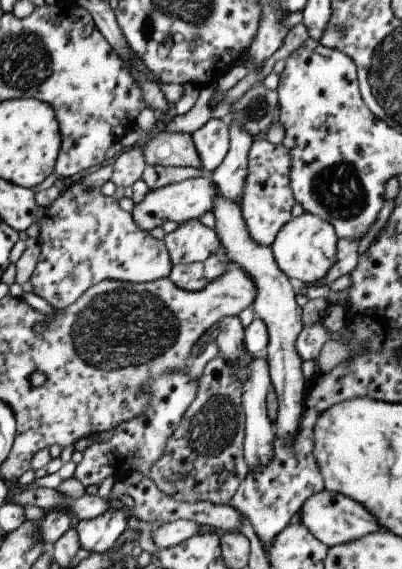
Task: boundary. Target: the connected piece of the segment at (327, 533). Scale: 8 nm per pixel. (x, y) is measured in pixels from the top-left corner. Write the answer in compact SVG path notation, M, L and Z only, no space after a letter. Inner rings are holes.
M326 489L322 492L318 492L318 494L314 494L314 496L311 496L304 502L297 515L297 519L299 519L320 542L323 542L329 547L352 542L352 540L362 538L366 536L366 534L372 534L372 532L376 532L376 530L383 530L383 528L380 528L378 520L359 502L342 494L328 492Z

